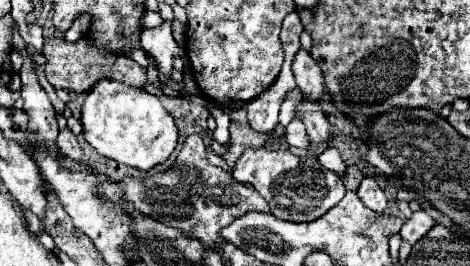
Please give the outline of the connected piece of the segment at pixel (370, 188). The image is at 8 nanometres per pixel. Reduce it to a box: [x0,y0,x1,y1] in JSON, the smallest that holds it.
[358,176,388,212]

